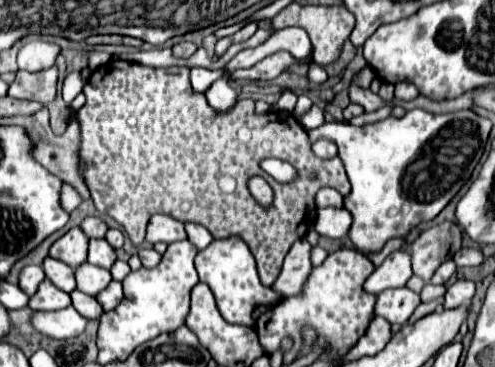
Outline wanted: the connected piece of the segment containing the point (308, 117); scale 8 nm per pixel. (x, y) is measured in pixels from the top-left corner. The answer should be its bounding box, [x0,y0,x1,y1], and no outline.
[301,106,325,130]

